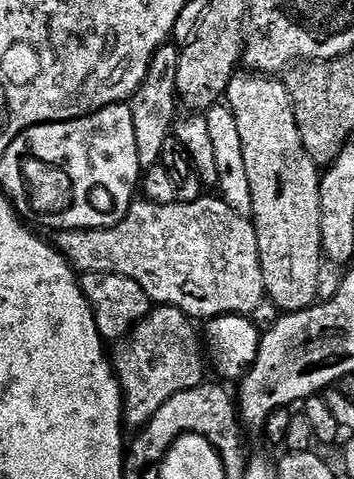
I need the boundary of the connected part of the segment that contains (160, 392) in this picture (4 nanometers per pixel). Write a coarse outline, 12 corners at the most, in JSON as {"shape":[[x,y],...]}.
{"shape":[[156,305],[113,350],[128,427],[209,370],[196,323]]}

